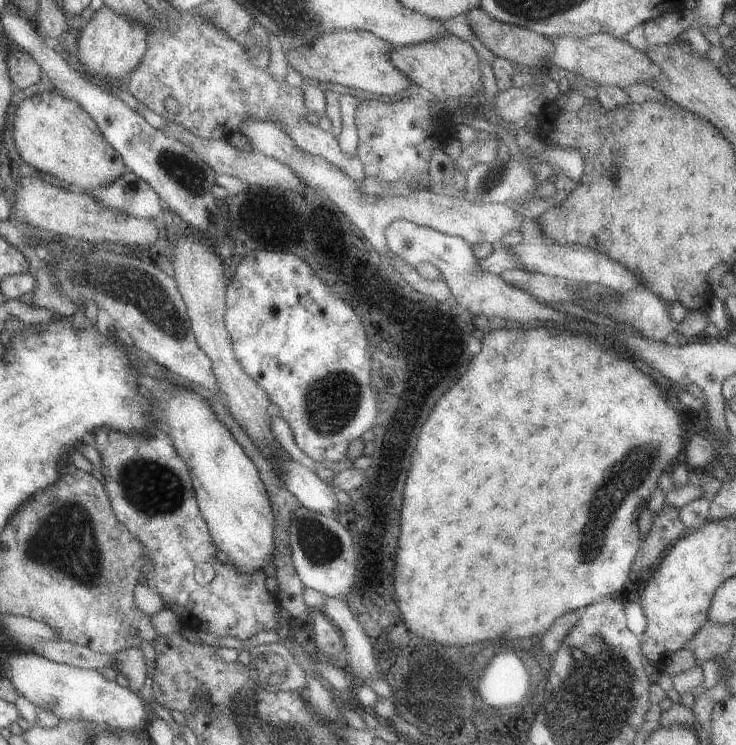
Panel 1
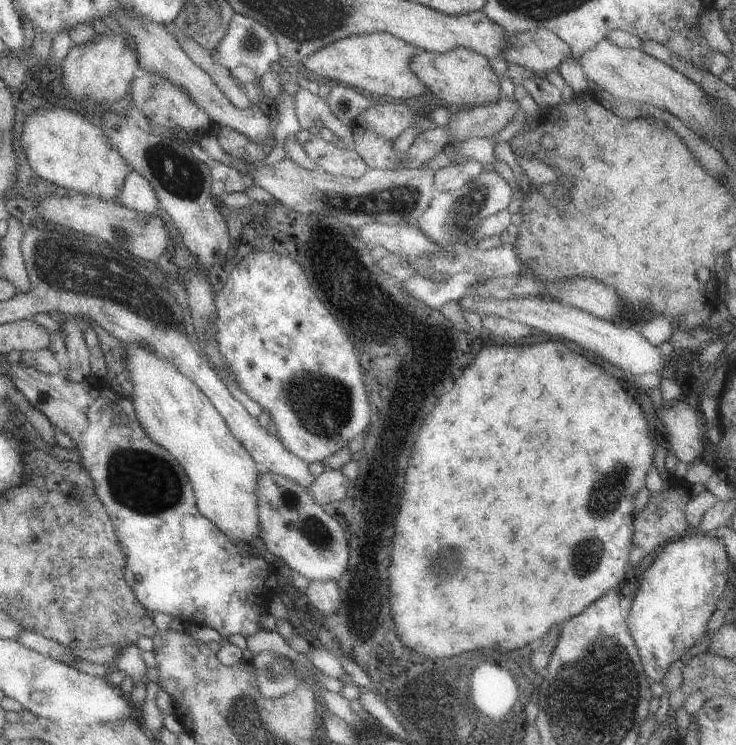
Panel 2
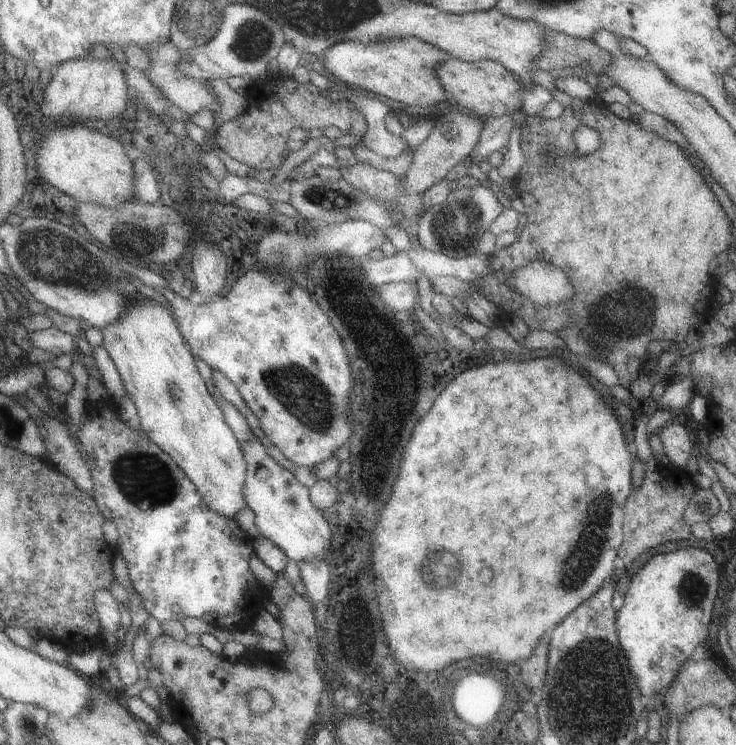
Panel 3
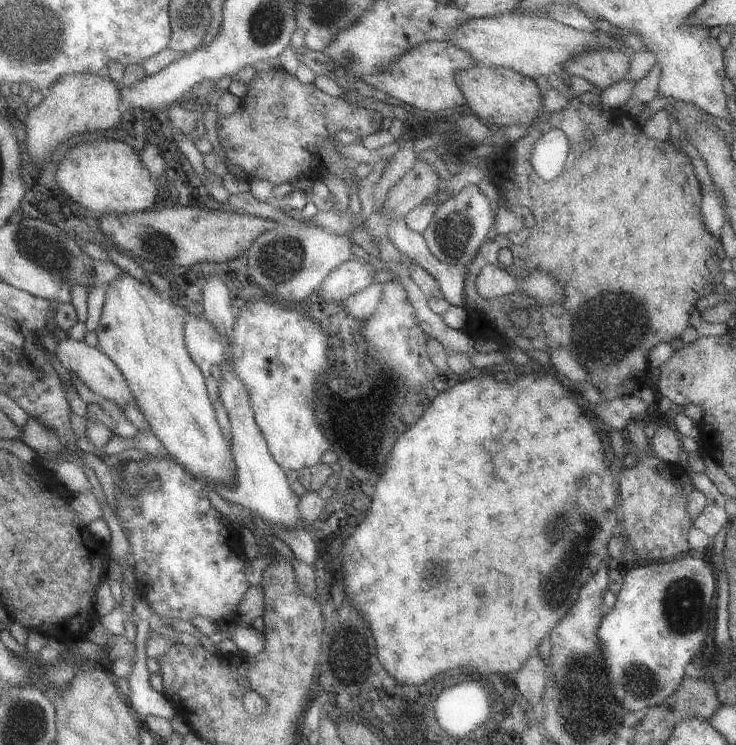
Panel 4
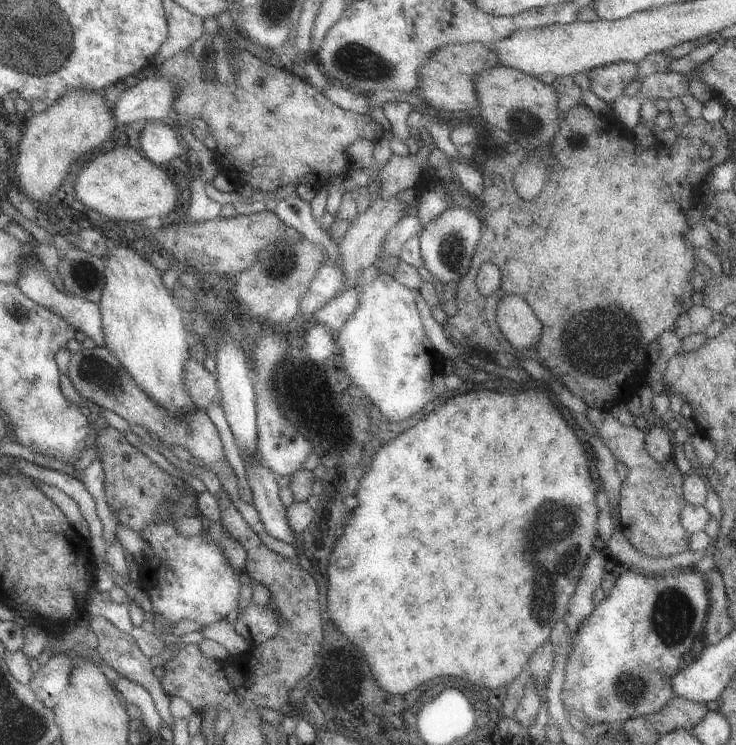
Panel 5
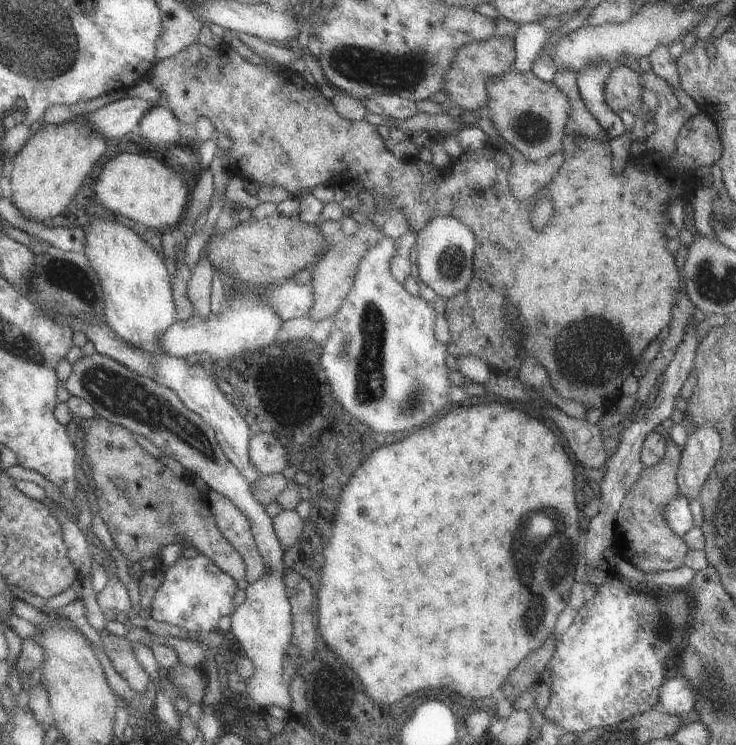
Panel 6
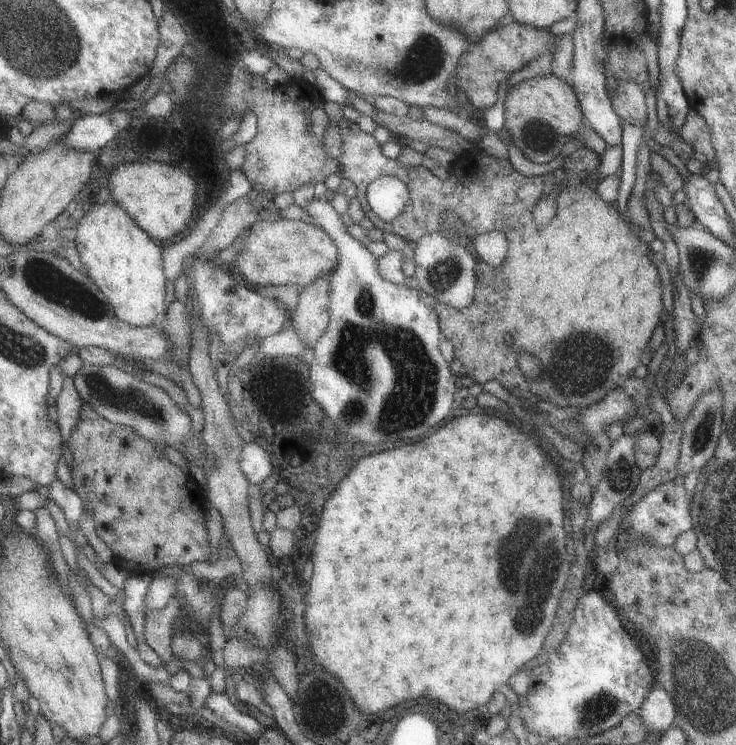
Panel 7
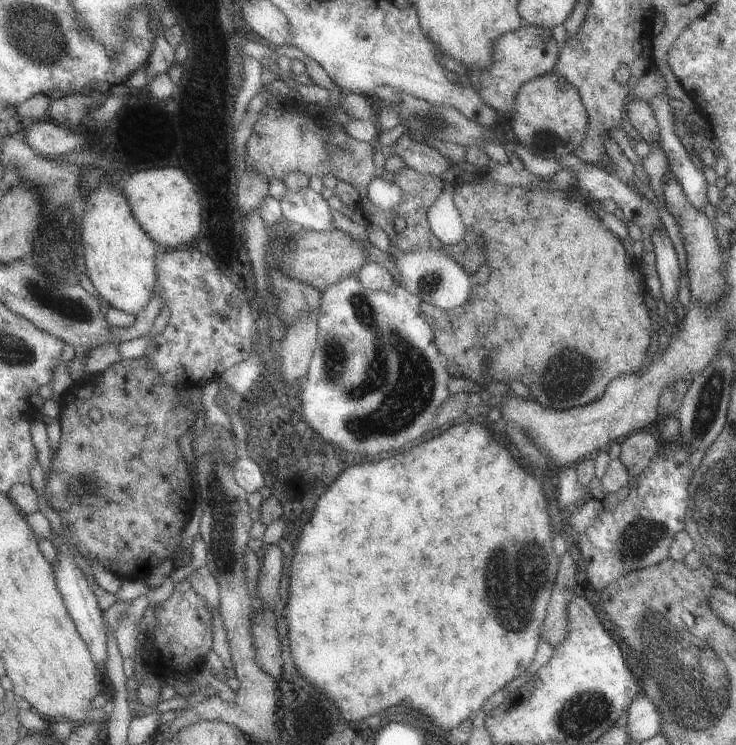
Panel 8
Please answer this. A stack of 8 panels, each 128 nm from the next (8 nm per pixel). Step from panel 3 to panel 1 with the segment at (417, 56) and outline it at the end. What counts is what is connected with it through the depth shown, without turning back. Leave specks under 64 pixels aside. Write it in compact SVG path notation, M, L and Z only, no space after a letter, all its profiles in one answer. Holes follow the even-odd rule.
M338 30L319 35L307 46L291 49L285 53L287 66L293 67L302 77L314 78L318 82L332 82L359 88L375 96L393 96L411 85L410 80L390 61L390 45L386 40L371 34L369 31Z

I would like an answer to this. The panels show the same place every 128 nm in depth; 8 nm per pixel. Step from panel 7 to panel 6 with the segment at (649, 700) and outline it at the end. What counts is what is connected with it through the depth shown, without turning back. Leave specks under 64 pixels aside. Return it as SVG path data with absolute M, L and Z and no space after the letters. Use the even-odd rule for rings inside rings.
M673 676L666 679L659 688L659 702L657 707L661 712L683 716L695 706L693 688L687 684L683 676Z

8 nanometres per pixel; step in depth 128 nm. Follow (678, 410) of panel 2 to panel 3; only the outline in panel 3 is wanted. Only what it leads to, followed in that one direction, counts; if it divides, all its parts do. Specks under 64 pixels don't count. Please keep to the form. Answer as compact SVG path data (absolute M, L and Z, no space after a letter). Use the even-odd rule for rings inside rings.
M669 421L657 430L658 437L662 444L664 455L674 468L683 469L693 452L693 444L691 444L691 436L685 430L681 423Z

